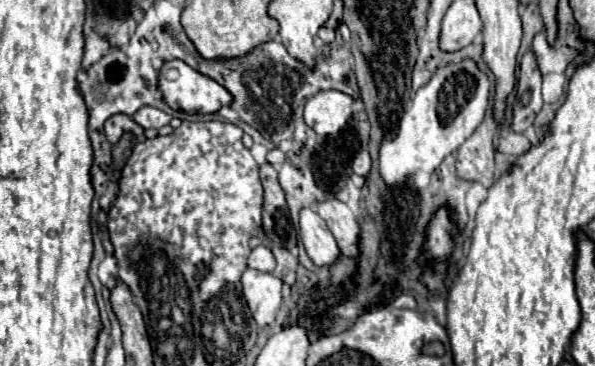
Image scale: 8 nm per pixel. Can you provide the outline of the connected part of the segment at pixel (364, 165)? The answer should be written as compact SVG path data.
M360 152L352 162L352 172L358 176L368 176L370 172L370 156L368 152Z

